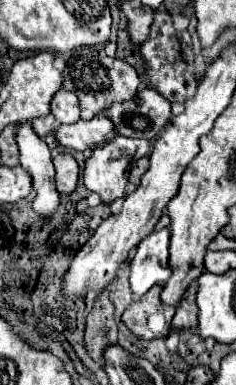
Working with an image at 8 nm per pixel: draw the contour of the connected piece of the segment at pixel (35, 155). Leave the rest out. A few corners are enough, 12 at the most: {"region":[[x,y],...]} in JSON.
{"region":[[18,123],[20,165],[32,175],[34,209],[56,213],[52,155],[30,123]]}

